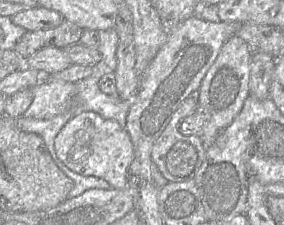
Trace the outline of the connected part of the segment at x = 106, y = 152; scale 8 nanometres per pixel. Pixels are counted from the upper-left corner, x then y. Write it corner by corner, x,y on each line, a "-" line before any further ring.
82,112
60,130
54,147
59,160
75,173
102,178
114,189
128,187
128,170
134,160
134,149
126,128
117,121
105,119
95,112

